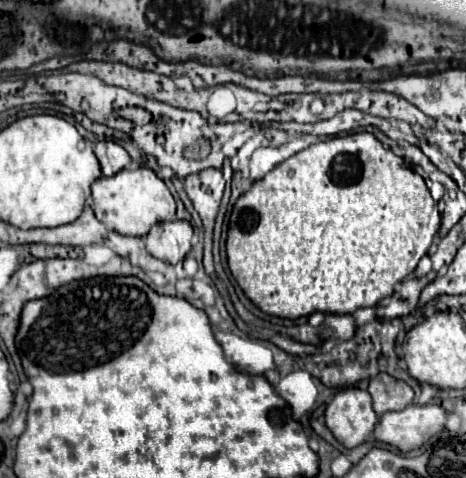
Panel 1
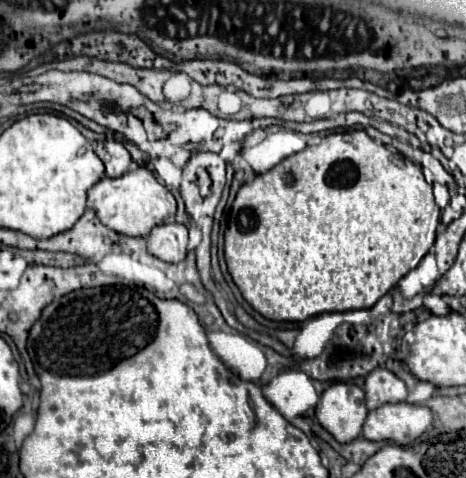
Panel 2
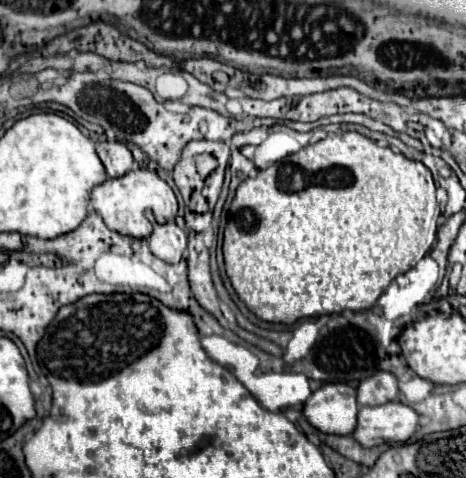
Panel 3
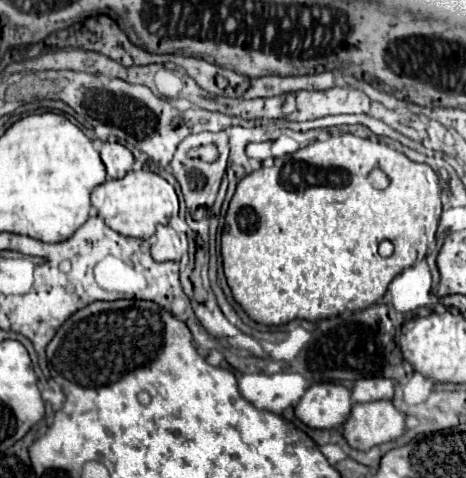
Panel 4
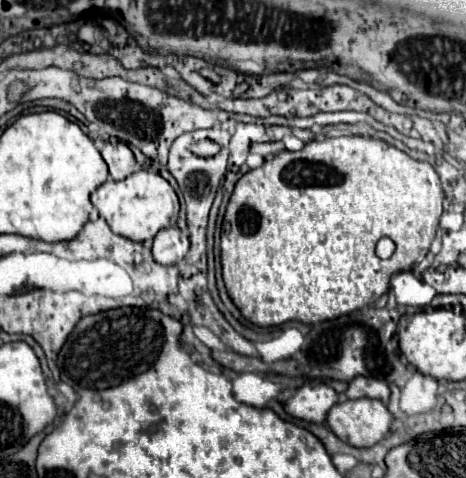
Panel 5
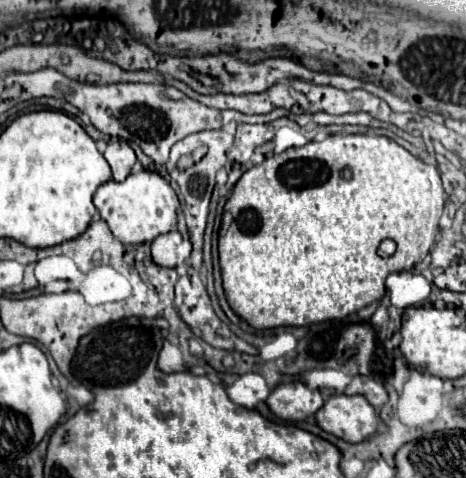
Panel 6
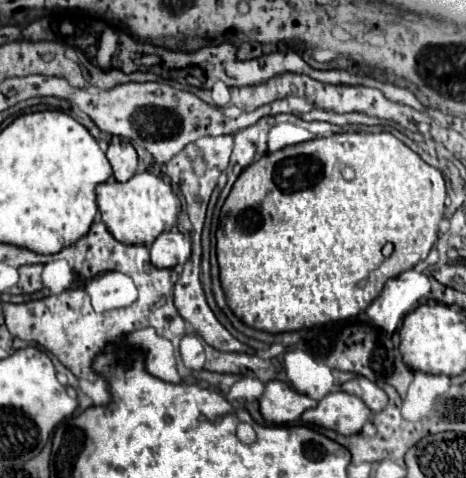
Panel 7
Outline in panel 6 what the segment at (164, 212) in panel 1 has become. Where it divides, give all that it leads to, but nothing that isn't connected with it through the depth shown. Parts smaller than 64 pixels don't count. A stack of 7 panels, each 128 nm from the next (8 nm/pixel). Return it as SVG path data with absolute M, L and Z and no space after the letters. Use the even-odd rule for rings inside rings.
M142 170L138 174L130 174L124 182L104 182L94 194L94 206L98 208L102 220L110 226L110 232L122 244L144 244L176 228L176 210L180 202L168 180L156 172Z

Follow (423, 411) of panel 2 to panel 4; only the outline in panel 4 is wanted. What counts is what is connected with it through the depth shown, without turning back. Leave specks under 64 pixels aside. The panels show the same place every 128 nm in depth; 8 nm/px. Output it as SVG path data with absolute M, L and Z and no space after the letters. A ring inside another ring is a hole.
M390 400L354 404L342 424L342 436L356 450L396 440L404 432L404 414Z

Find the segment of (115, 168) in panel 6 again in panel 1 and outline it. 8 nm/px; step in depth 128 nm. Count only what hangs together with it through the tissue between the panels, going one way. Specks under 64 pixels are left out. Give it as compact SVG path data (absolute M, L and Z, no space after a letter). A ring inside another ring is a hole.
M98 142L94 146L94 154L96 154L96 158L102 166L104 176L114 176L116 172L130 166L128 152L122 146L114 144L114 142Z

